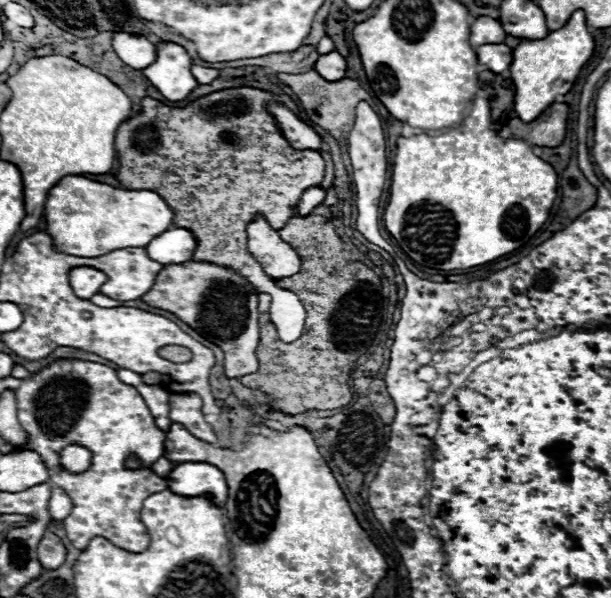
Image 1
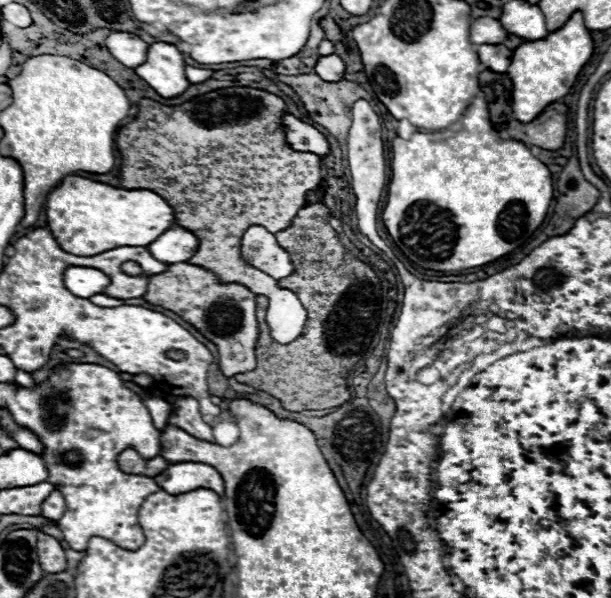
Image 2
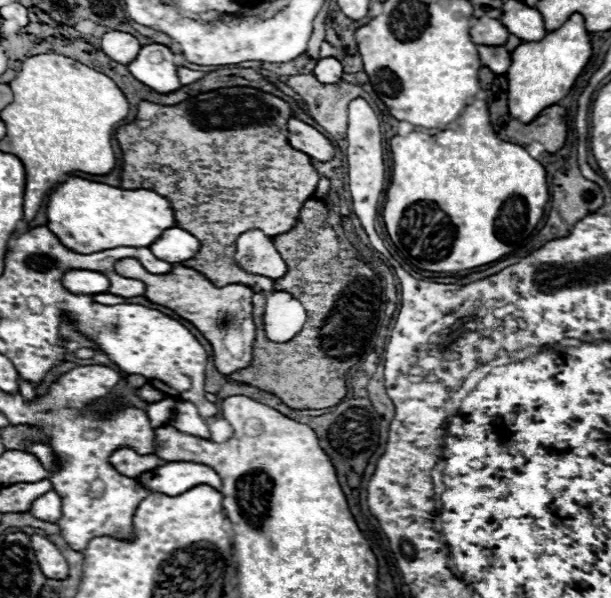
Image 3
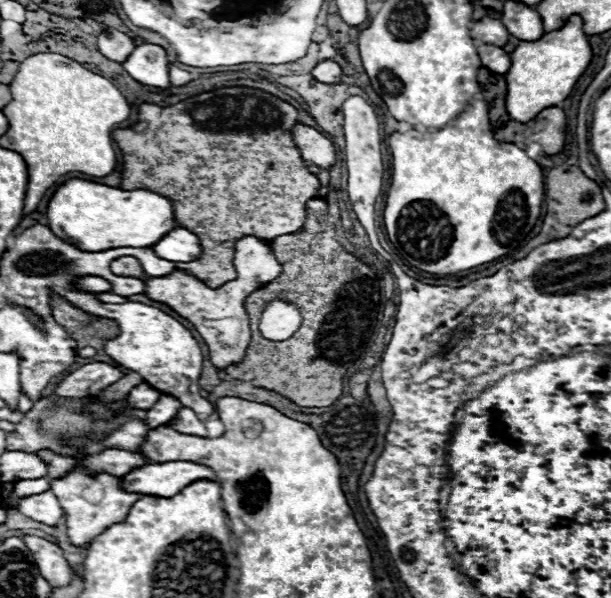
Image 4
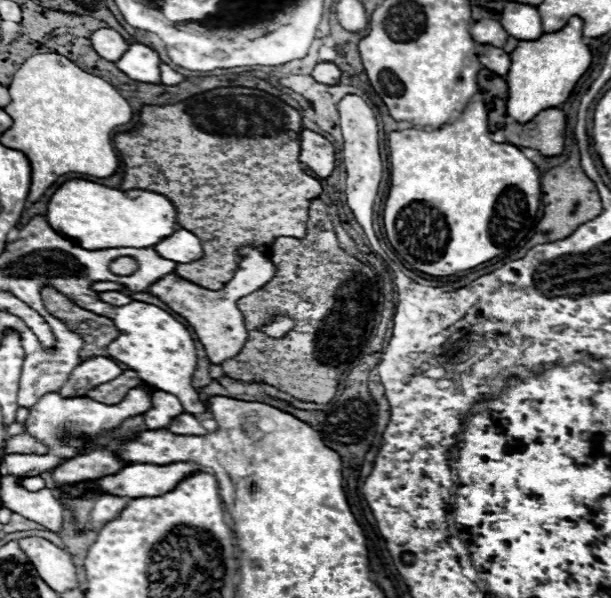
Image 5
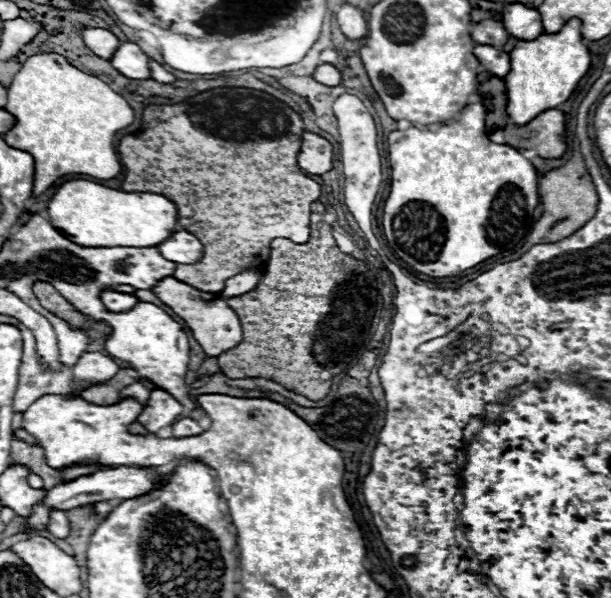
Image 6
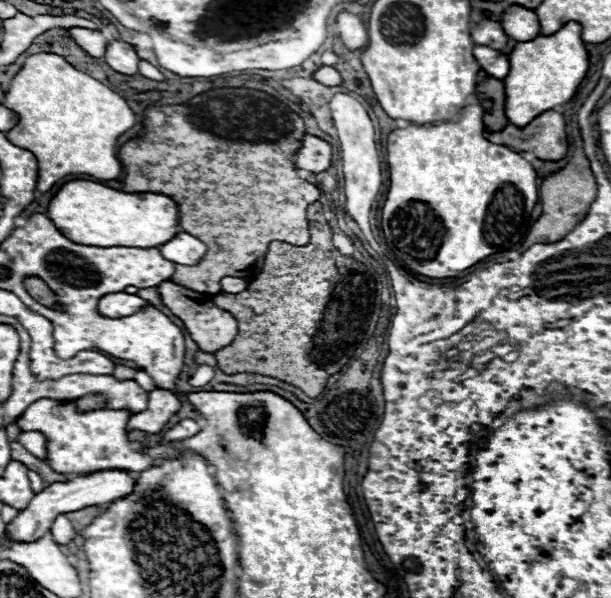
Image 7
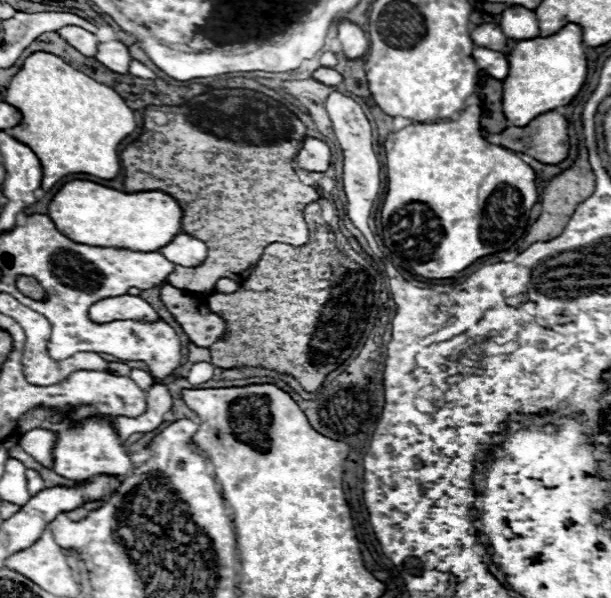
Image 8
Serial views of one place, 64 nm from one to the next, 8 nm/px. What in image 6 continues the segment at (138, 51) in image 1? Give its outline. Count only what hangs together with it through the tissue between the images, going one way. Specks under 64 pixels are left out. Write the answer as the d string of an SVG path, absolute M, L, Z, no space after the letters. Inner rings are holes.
M104 28L84 30L82 38L94 54L100 54L100 58L108 58L108 60L114 56L114 52L120 46L120 40L110 30L104 30Z

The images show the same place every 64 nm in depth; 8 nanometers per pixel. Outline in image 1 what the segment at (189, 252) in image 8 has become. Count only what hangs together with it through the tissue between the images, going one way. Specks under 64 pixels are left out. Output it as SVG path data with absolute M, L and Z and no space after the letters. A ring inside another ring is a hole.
M170 228L146 246L146 254L160 264L182 264L192 260L194 248L194 234L190 234L186 228Z

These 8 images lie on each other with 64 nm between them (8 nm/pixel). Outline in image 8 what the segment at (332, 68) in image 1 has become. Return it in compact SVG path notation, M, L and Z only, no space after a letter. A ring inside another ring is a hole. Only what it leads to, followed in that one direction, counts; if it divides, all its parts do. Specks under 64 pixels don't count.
M320 68L320 70L316 70L312 74L312 78L322 82L322 84L326 84L326 86L338 86L342 82L342 76L332 68Z

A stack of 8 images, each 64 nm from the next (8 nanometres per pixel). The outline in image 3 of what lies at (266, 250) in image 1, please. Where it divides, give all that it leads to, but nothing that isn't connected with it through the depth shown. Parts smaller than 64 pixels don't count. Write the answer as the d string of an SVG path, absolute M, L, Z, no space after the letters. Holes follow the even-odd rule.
M248 230L238 238L236 260L244 270L266 274L273 280L282 278L288 272L288 266L276 250L272 236L262 230Z

